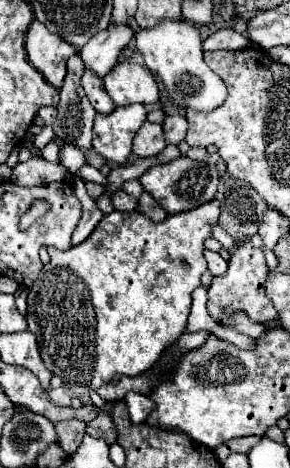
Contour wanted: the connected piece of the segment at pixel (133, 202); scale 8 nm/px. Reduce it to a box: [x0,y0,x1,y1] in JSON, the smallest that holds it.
[113,191,137,211]

